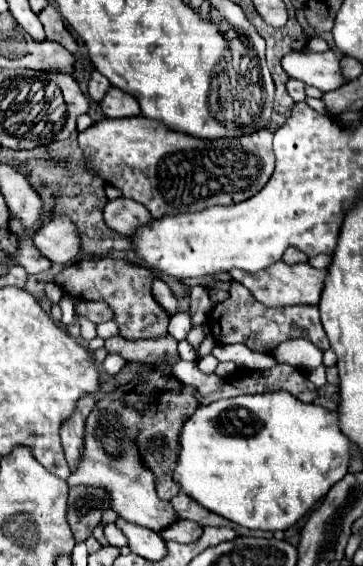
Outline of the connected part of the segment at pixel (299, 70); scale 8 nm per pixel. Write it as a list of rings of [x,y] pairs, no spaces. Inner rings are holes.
[[[333,50],[291,52],[281,60],[281,64],[291,78],[297,78],[307,86],[315,86],[321,92],[331,92],[347,82],[347,78],[341,74],[339,58]]]

